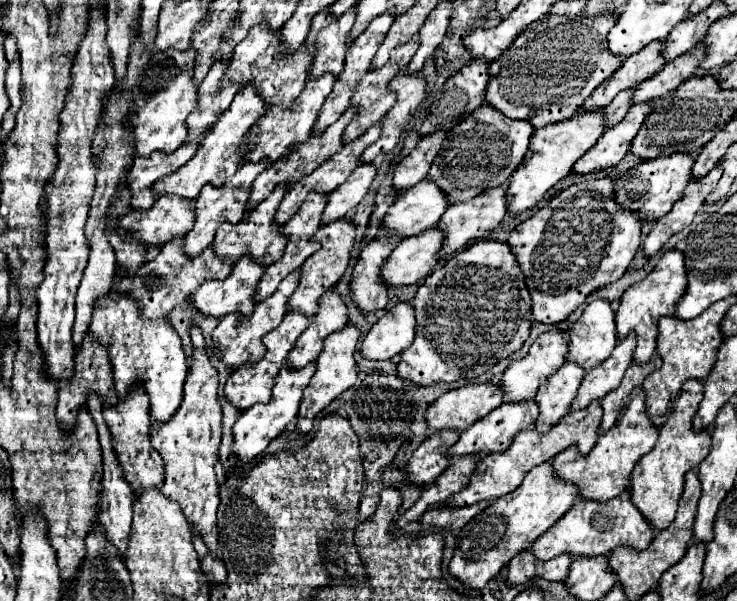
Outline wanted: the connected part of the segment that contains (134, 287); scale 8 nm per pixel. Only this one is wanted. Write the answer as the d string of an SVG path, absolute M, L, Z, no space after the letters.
M176 236L174 240L164 244L160 254L154 260L146 262L144 268L136 272L132 280L122 280L120 284L114 286L114 290L130 292L136 298L144 318L156 318L156 316L170 314L170 310L174 310L186 296L190 296L204 280L210 280L210 278L224 280L236 264L230 256L220 258L212 246L208 246L200 256L188 256L182 244L184 244L184 236Z

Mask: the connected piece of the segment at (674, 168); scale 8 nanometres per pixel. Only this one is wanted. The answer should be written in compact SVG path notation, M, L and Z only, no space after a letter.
M674 152L670 156L658 156L654 160L646 160L632 168L630 172L618 178L616 200L624 204L624 208L636 208L644 216L644 220L658 220L666 212L672 210L674 202L682 198L686 184L692 180L692 166L696 156L690 152Z

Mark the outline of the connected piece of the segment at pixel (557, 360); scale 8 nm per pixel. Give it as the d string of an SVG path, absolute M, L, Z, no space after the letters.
M552 330L552 332L544 332L536 338L536 342L530 346L528 354L520 360L514 360L504 376L502 376L502 388L506 392L504 402L512 402L512 400L530 400L536 396L540 384L544 384L564 362L566 362L566 354L568 354L568 340L566 334L562 330Z

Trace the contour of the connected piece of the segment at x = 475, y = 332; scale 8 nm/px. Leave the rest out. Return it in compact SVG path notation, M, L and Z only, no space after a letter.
M480 240L460 250L442 268L434 270L424 284L418 288L414 298L418 330L410 348L406 348L398 362L400 378L412 380L414 384L454 382L458 378L472 380L488 372L496 362L520 350L530 334L532 326L532 300L524 280L524 272L516 260L516 254L506 242Z

